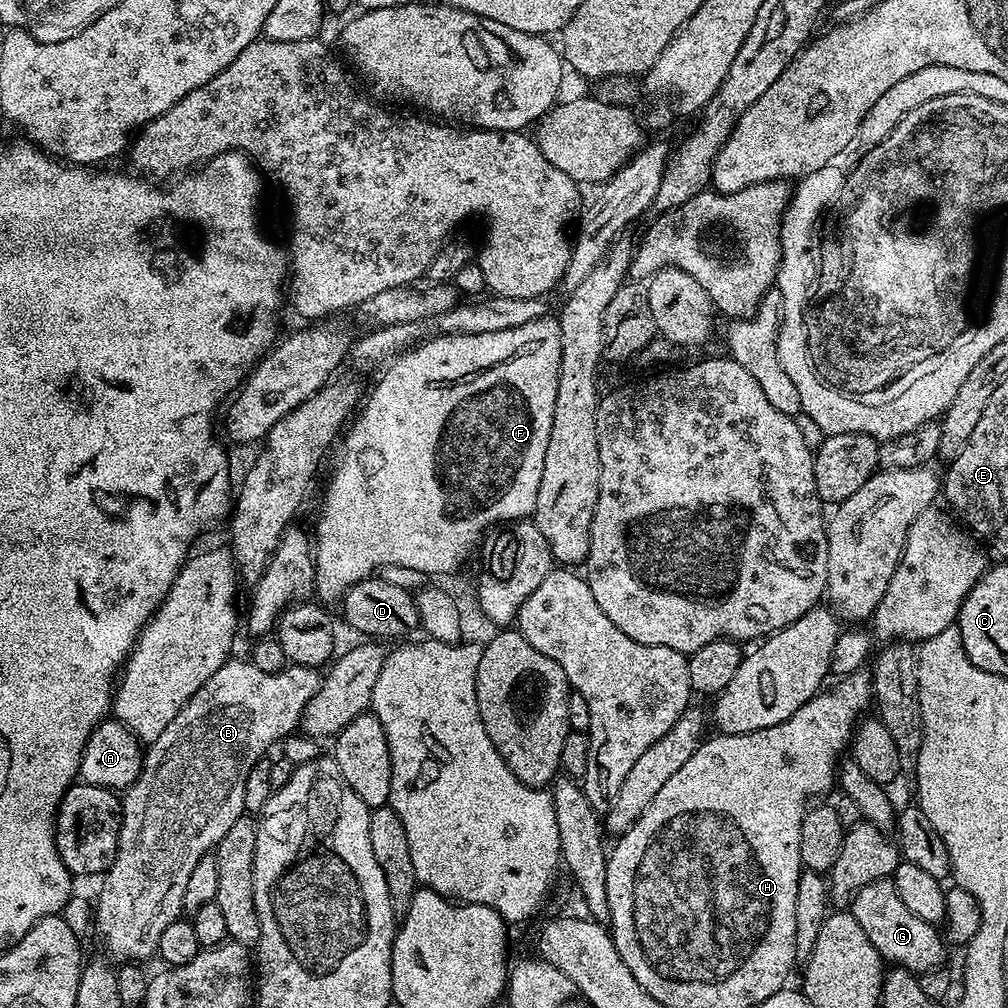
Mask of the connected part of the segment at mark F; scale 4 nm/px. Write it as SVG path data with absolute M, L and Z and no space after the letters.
M552 318L526 322L526 326L518 326L514 330L498 330L494 334L434 336L397 355L383 369L384 377L373 386L369 396L367 393L358 415L351 421L347 429L348 437L347 432L343 437L344 449L341 450L340 457L336 460L336 469L328 480L328 489L324 492L320 513L316 516L316 532L314 531L315 595L321 596L321 601L339 601L350 586L369 579L373 573L386 566L416 567L429 574L452 572L471 552L473 555L474 549L489 530L531 517L536 510L538 486L542 482L542 466L546 442L550 442L550 426L554 426L554 398L558 394L561 362L560 325Z

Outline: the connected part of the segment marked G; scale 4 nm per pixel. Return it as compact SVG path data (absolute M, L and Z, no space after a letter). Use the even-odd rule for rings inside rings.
M890 878L862 886L850 901L850 911L858 918L858 926L862 926L866 938L874 942L874 950L878 950L881 960L889 965L919 974L945 963L946 940L941 929L930 922L922 922L918 914L910 914L902 898L898 898L898 890Z

